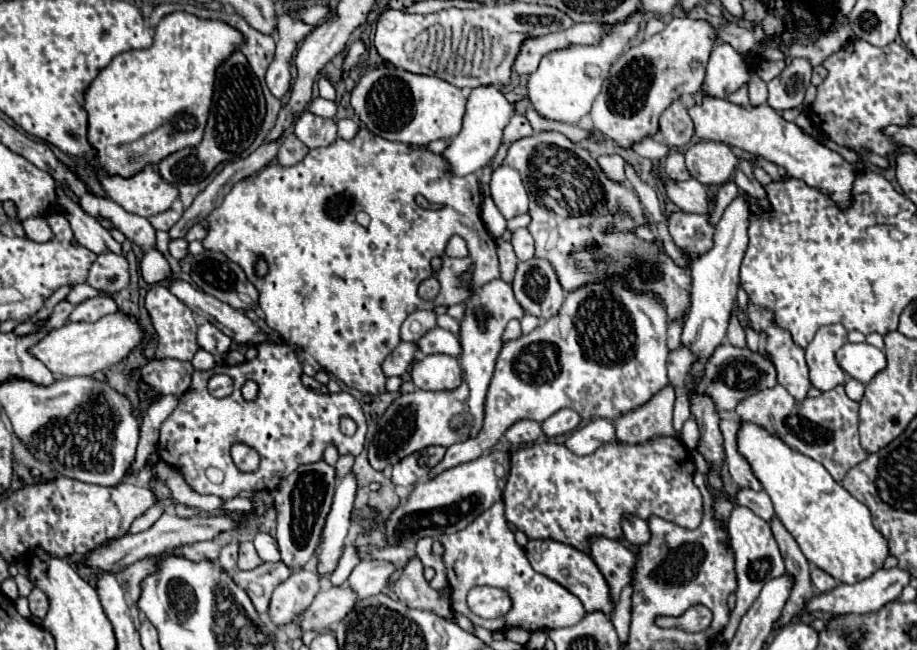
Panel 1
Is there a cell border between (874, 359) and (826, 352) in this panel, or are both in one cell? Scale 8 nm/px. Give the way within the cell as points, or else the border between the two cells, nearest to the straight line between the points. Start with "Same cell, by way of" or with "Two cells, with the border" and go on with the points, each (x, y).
Two cells, with the border (847, 377), (846, 372), (840, 368), (836, 352), (846, 342), (849, 342)

